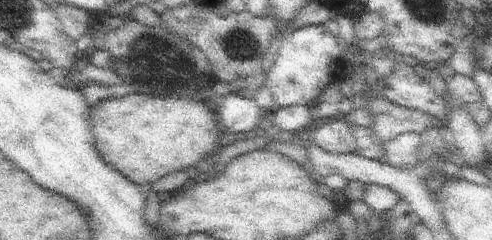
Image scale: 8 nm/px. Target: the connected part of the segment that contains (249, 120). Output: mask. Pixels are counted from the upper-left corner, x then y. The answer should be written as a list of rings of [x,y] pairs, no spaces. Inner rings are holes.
[[[234,93],[226,96],[224,104],[216,112],[222,130],[246,135],[261,132],[260,122],[264,120],[267,111],[258,105],[255,96],[248,98],[244,94]]]

